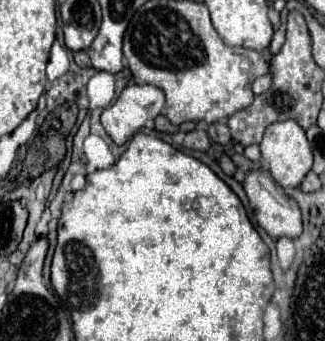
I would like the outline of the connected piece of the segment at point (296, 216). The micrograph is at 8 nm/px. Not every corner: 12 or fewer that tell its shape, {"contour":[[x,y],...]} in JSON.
{"contour":[[250,171],[244,191],[272,239],[302,233],[298,203],[268,171]]}

